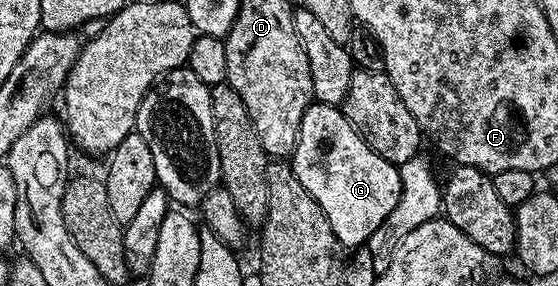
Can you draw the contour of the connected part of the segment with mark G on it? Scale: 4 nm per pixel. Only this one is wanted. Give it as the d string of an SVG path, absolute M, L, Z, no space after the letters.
M310 103L303 119L299 123L297 146L291 154L293 174L307 187L307 191L323 207L335 235L345 245L361 247L366 244L369 236L375 231L400 199L400 171L398 166L383 159L371 146L365 142L357 128L345 118L344 112L335 105Z

